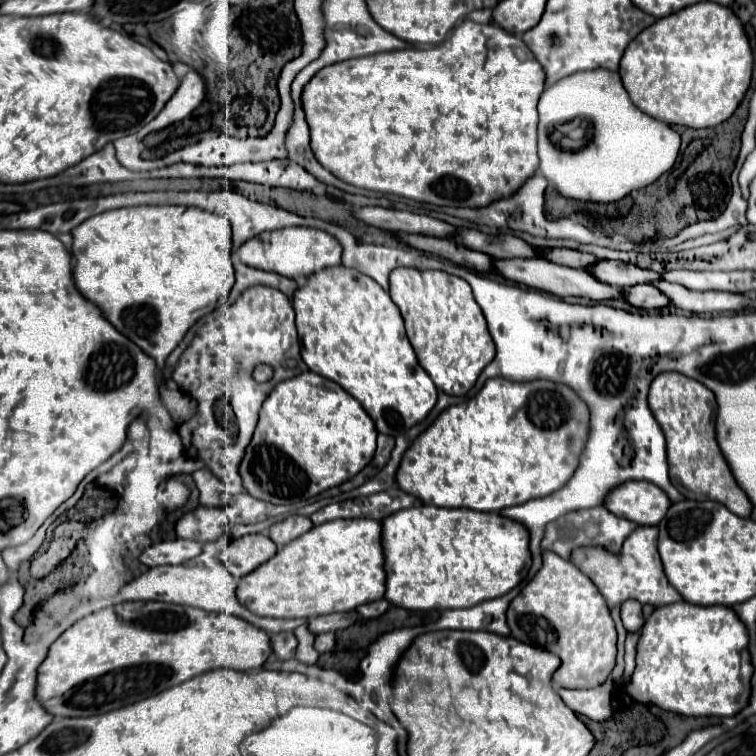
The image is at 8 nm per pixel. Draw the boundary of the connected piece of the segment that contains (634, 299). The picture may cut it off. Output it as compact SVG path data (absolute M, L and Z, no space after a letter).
M638 284L638 286L630 286L630 288L624 288L622 290L622 298L636 306L636 308L644 308L644 310L650 310L650 308L664 308L670 304L670 300L660 294L660 290L656 290L654 286L650 284Z

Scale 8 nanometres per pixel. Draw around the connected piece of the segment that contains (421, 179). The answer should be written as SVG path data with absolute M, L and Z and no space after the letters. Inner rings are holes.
M464 20L450 32L450 38L446 38L444 42L440 42L438 46L432 46L428 50L408 48L408 50L380 52L380 54L372 54L372 56L346 60L346 62L336 62L336 64L322 68L306 84L306 90L302 92L302 108L306 114L306 122L310 126L310 148L314 152L314 158L342 182L352 184L356 188L404 196L404 198L410 198L416 202L428 202L428 204L438 204L438 206L478 208L478 206L490 204L492 200L512 194L514 190L518 190L518 186L522 186L522 182L526 178L530 178L536 172L536 168L538 168L536 104L538 104L542 90L544 90L544 70L520 38L508 34L506 30L502 30L496 24L476 24L472 20ZM516 50L526 52L526 58L520 60Z

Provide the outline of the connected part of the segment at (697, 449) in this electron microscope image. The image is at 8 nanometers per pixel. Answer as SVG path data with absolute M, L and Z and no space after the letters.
M660 372L648 392L648 406L666 436L670 480L684 498L710 498L722 502L730 512L748 518L752 504L736 484L714 436L714 394L698 380L686 378L680 372Z

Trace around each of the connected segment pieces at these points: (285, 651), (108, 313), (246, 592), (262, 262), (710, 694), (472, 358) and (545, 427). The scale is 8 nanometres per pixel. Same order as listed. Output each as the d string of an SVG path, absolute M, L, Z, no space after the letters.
M288 632L274 634L274 636L270 636L270 644L274 644L274 654L280 660L290 660L294 656L294 650L296 650L294 634L288 634Z
M130 206L102 212L72 230L74 282L78 292L96 304L108 322L138 344L162 368L188 328L226 302L234 286L230 260L232 230L224 216L186 206Z
M368 518L332 520L328 524L314 526L300 538L280 548L274 558L252 570L238 580L236 598L252 614L266 618L312 618L332 612L348 612L366 602L380 600L384 596L384 556L380 546L380 522Z
M282 228L282 230L258 234L258 238L250 238L250 242L244 242L236 250L236 254L246 266L276 272L276 274L282 274L288 278L300 278L300 276L310 276L316 270L340 264L342 248L336 242L336 238L332 238L330 234L326 234L322 230L316 230L316 228Z
M684 600L660 606L644 622L636 650L636 670L626 686L626 692L636 702L650 702L684 716L734 716L748 702L752 676L748 632L732 608L696 606Z
M396 268L390 274L390 298L400 308L400 314L406 322L406 336L422 364L430 374L436 388L452 396L464 396L478 380L482 370L494 358L494 342L488 334L488 326L482 310L476 306L472 288L466 280L440 272L440 270L416 270L416 268Z
M492 378L472 400L446 408L434 424L412 442L396 470L396 482L424 504L500 512L502 508L518 506L562 488L578 466L586 436L588 408L568 386L548 380L510 382L504 378Z

